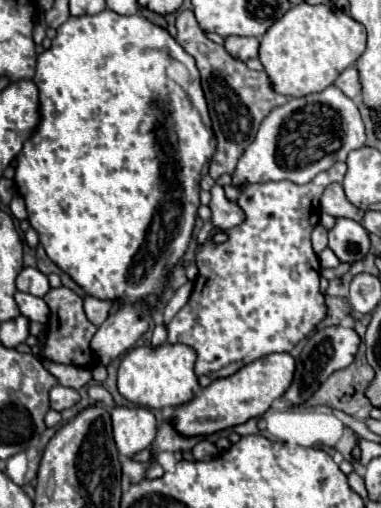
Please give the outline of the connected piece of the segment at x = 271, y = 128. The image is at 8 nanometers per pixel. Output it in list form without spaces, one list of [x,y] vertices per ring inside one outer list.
[[[335,85],[319,93],[293,97],[285,105],[275,107],[257,131],[255,141],[243,151],[233,185],[283,181],[309,183],[317,173],[329,169],[337,161],[345,161],[349,151],[365,145],[365,127],[357,105]]]

